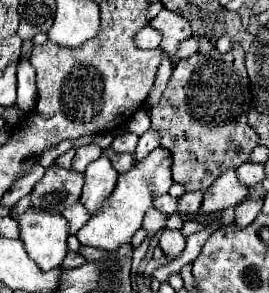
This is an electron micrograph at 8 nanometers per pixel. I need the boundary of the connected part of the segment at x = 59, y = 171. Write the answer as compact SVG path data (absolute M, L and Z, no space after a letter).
M56 164L46 168L46 174L32 190L32 204L36 208L62 214L68 206L76 204L84 186L84 174L64 170Z

